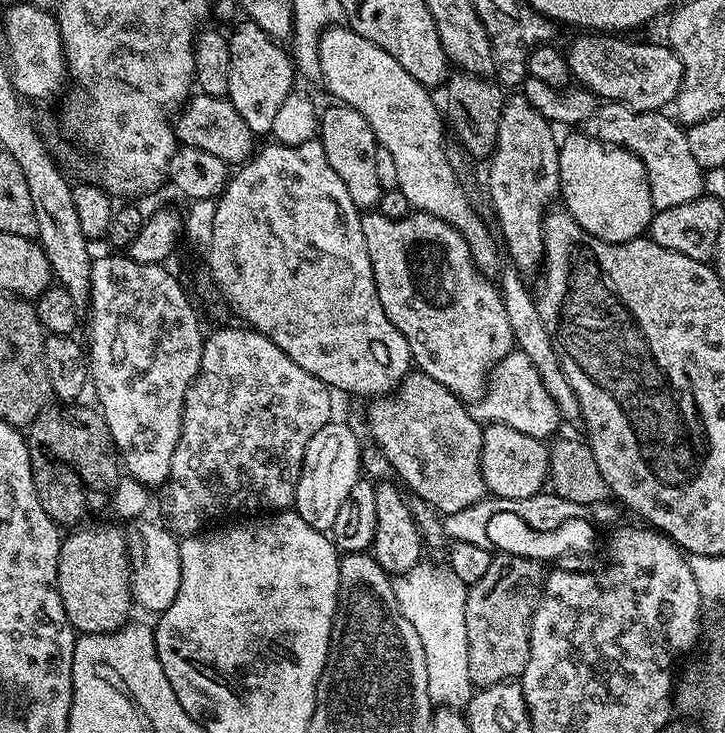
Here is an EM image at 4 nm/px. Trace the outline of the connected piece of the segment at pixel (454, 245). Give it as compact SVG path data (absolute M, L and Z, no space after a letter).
M368 210L361 215L360 221L362 238L366 238L366 254L370 254L370 266L374 270L378 302L382 302L386 318L394 322L398 334L406 338L413 365L434 378L434 382L442 382L442 386L459 400L480 400L493 366L509 356L516 343L499 287L493 281L491 284L488 281L491 279L476 267L470 246L460 231L434 214L414 210L406 218L395 220L386 218L378 210Z

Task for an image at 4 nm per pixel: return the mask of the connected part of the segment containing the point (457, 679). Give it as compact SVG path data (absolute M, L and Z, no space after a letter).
M415 564L408 572L395 577L392 589L402 614L410 626L418 630L418 638L422 638L422 650L426 650L428 693L433 705L464 710L474 691L474 685L470 682L466 642L469 585L462 583L451 568L440 564Z

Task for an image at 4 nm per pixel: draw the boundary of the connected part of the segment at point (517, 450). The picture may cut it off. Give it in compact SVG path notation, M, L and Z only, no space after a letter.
M488 424L484 428L484 437L482 438L480 469L484 487L493 497L509 502L515 502L515 500L528 502L531 501L532 496L542 492L548 480L548 449L545 441L530 438L530 434L522 434L522 430L514 430L505 424Z

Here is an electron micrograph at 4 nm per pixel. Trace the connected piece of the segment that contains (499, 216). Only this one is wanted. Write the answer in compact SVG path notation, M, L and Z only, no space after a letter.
M512 94L507 97L504 109L501 111L501 125L498 126L496 148L493 149L488 165L488 196L492 199L492 208L496 211L496 220L504 234L502 242L508 246L506 254L512 258L511 263L525 277L541 271L544 263L544 217L548 203L557 199L560 191L560 146L558 136L552 133L553 125L545 116L538 114L530 102L526 102L523 94Z

